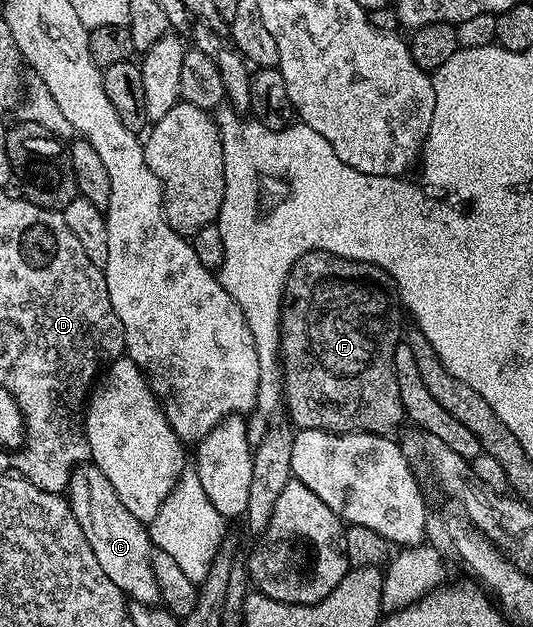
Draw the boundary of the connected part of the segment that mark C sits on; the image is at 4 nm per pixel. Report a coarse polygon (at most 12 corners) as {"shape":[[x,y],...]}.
{"shape":[[94,463],[65,490],[105,575],[159,605],[148,526]]}

